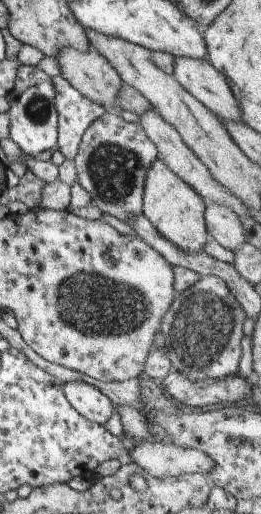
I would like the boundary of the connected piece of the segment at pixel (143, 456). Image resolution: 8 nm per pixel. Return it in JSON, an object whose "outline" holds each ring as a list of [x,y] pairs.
{"outline":[[[141,443],[127,452],[133,464],[143,469],[145,474],[159,480],[183,474],[203,474],[211,476],[215,462],[205,452],[167,443]]]}

